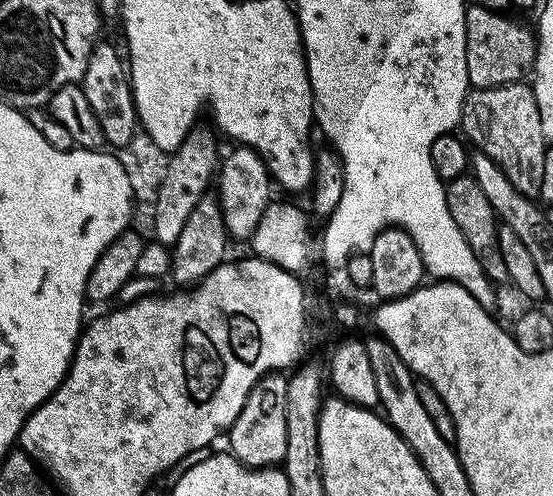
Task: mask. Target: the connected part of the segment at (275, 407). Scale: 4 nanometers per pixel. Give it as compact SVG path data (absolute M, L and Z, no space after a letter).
M268 373L255 382L241 413L229 428L230 454L246 467L273 467L282 464L286 453L285 395L288 376Z

